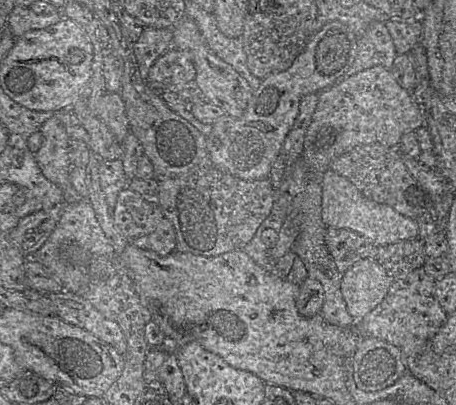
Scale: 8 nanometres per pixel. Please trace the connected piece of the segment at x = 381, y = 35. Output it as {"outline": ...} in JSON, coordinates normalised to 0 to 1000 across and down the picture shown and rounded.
{"outline":[[[827,52],[814,54],[796,86],[785,91],[776,153],[735,207],[820,163],[838,163],[855,175],[868,138],[862,101],[844,59]]]}

